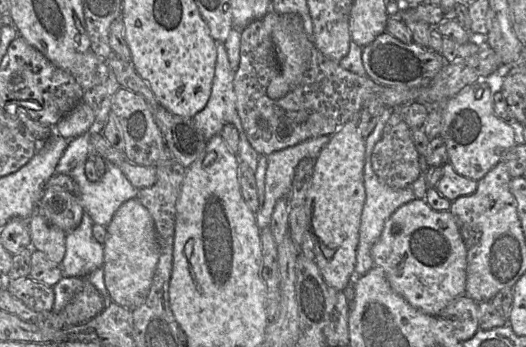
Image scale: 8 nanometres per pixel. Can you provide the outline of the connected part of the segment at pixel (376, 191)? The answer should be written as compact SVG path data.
M385 108L374 130L365 139L364 187L366 199L361 215L359 242L356 251L356 264L354 270L355 272L354 277L361 277L365 275L375 266L371 255L371 249L379 239L383 231L385 222L399 207L416 198L410 186L401 189L392 188L381 182L372 168L371 156L373 148L375 147L376 143L380 140L384 127L392 114L393 108Z

